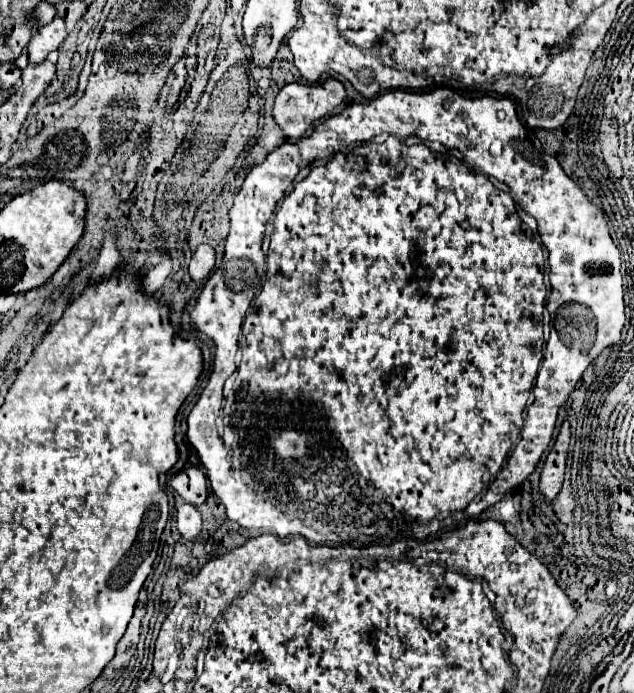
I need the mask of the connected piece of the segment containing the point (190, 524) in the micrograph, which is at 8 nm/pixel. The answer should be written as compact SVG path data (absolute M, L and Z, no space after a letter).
M181 505L177 509L177 529L185 539L195 539L201 531L201 513L195 505Z

